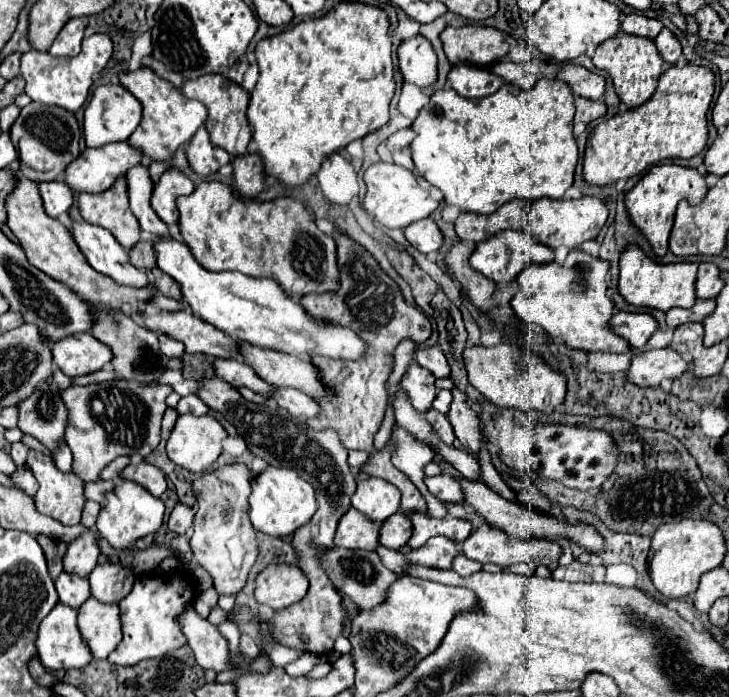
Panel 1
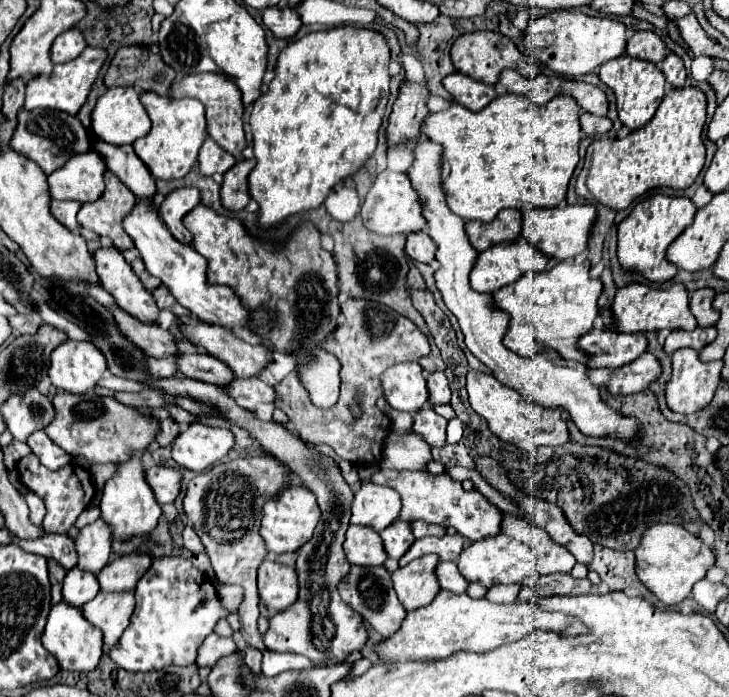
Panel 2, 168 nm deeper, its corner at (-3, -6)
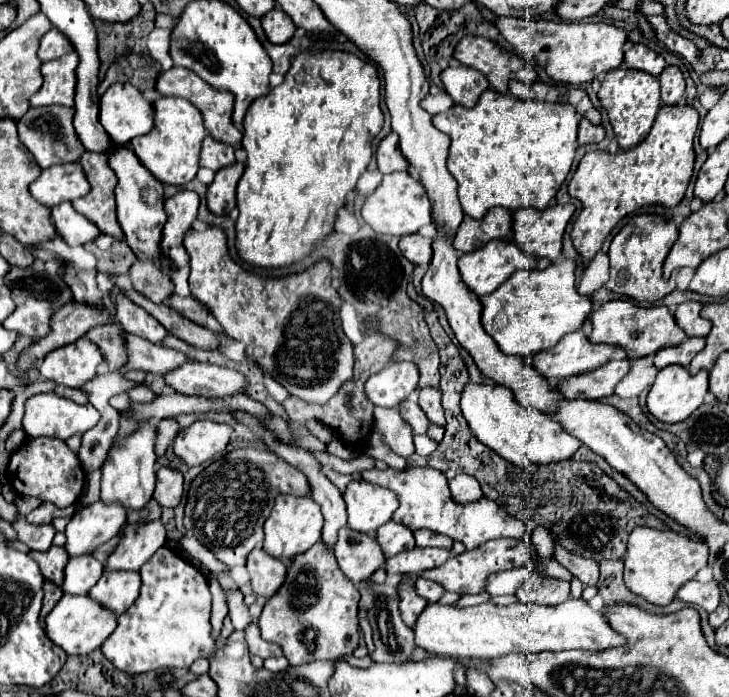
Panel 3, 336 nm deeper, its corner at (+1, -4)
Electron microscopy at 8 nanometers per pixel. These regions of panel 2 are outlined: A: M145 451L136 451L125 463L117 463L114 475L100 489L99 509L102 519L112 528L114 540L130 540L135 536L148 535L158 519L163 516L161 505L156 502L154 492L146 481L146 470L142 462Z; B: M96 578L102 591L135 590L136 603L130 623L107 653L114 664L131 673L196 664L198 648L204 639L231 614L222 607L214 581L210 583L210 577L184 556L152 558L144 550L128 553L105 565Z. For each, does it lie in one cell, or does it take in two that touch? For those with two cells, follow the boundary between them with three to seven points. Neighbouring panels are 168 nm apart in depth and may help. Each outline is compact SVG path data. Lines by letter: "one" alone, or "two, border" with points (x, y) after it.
A: one
B: two, border (153, 558), (150, 565), (137, 581), (135, 589)

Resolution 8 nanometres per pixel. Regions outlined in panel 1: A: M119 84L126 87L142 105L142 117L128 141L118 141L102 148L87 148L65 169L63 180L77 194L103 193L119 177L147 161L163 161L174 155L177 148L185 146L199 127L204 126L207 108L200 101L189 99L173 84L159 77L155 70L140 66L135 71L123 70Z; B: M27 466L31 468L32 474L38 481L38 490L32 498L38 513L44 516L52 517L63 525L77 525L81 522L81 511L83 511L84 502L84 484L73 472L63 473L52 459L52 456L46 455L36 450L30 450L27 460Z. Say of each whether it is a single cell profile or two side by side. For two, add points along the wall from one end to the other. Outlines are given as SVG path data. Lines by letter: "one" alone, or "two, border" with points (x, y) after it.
A: two, border (127, 143), (138, 148), (146, 159)
B: one

